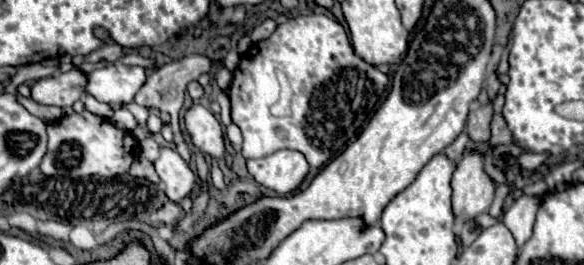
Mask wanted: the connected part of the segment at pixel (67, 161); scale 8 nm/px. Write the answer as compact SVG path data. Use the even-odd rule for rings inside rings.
M85 110L81 114L73 112L47 124L47 152L39 164L39 170L45 176L113 178L127 172L137 154L137 142L129 132L119 130L109 120Z

